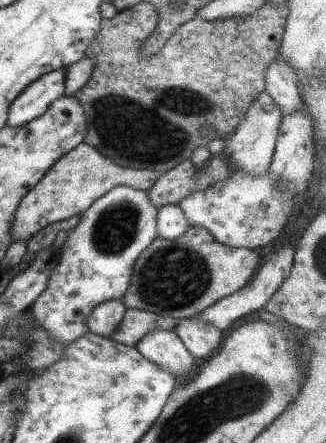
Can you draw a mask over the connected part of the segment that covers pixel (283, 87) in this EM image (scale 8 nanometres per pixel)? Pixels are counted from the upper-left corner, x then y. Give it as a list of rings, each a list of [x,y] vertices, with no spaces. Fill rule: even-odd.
[[[277,56],[265,69],[264,90],[281,109],[282,117],[301,105],[298,78],[293,75],[293,69]]]

